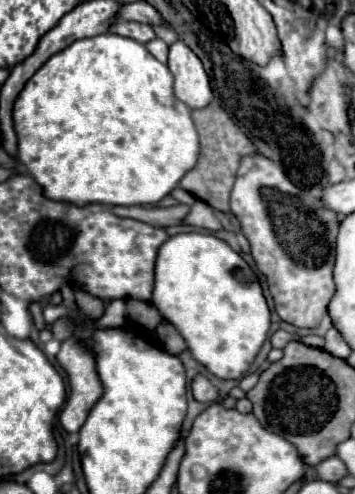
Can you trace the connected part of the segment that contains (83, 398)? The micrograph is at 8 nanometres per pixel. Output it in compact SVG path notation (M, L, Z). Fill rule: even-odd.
M68 338L68 340L62 342L56 360L58 360L58 364L66 370L66 374L68 374L68 384L70 384L70 396L68 396L68 400L66 400L66 406L64 406L62 412L60 412L60 424L62 424L62 428L64 428L66 432L74 434L74 432L78 432L78 430L82 428L82 424L84 424L86 418L88 418L90 408L92 408L92 406L98 402L98 398L102 396L102 384L100 384L100 378L98 378L98 374L96 374L96 364L94 364L92 352L90 352L86 346L82 346L76 338Z

